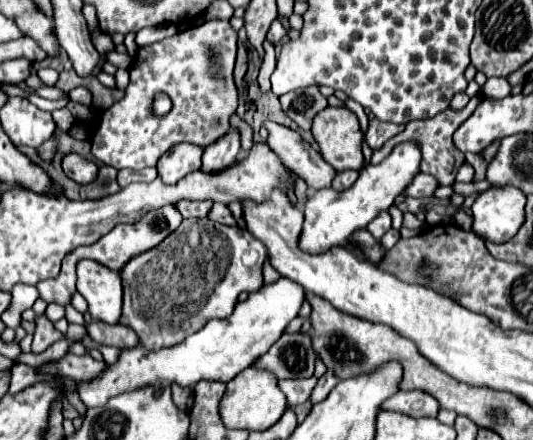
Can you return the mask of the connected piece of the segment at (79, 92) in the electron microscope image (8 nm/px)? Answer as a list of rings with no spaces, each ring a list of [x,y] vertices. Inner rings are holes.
[[[84,86],[77,87],[69,92],[69,97],[74,102],[79,102],[82,105],[88,105],[92,102],[91,92]]]

